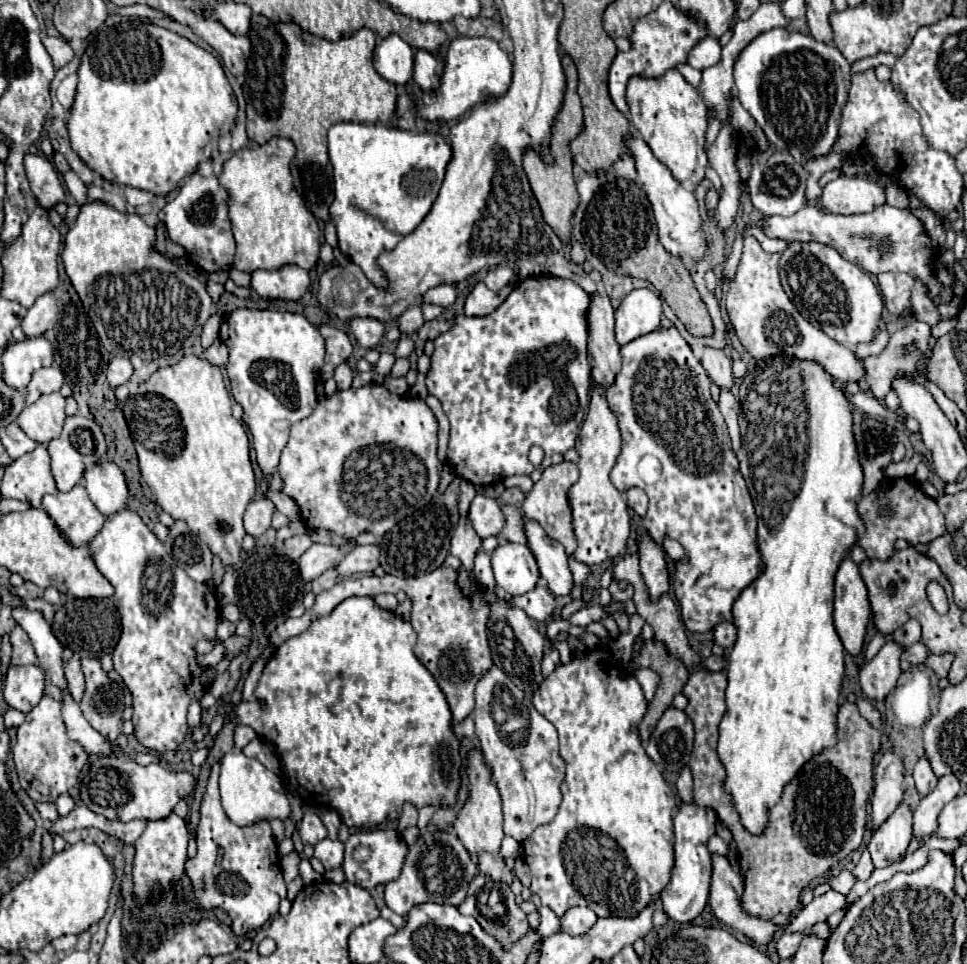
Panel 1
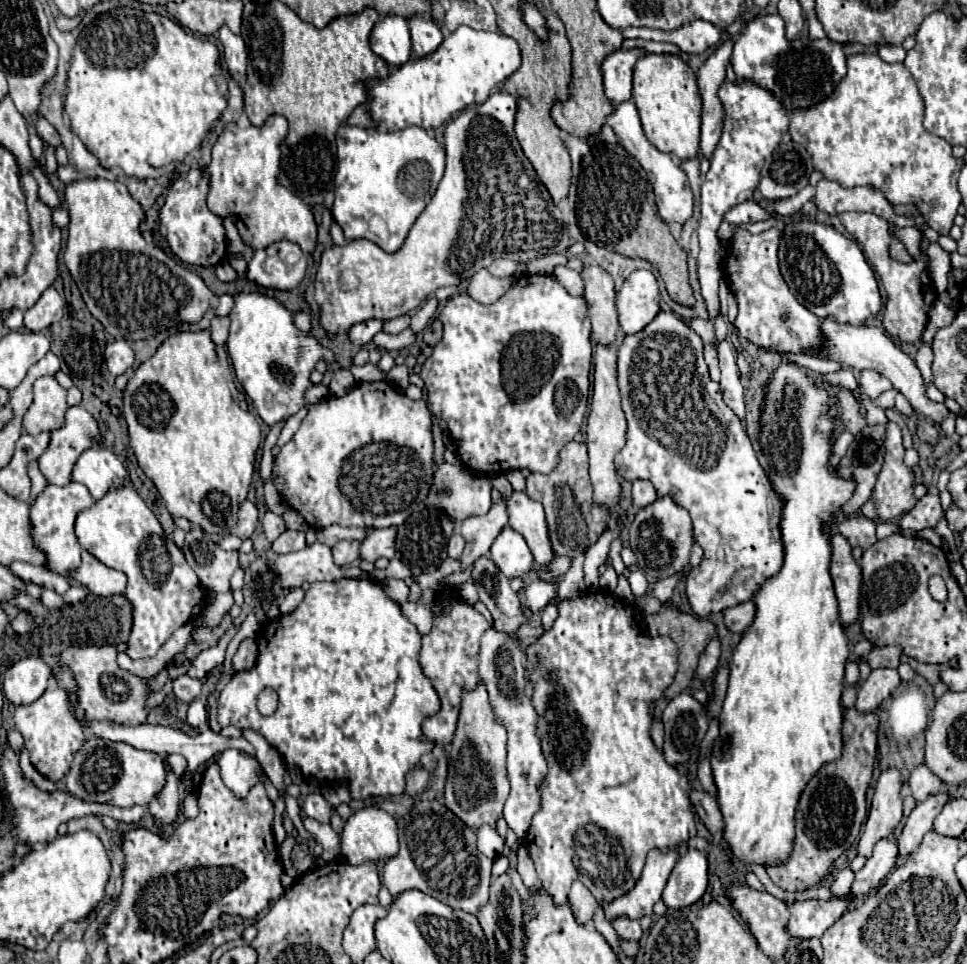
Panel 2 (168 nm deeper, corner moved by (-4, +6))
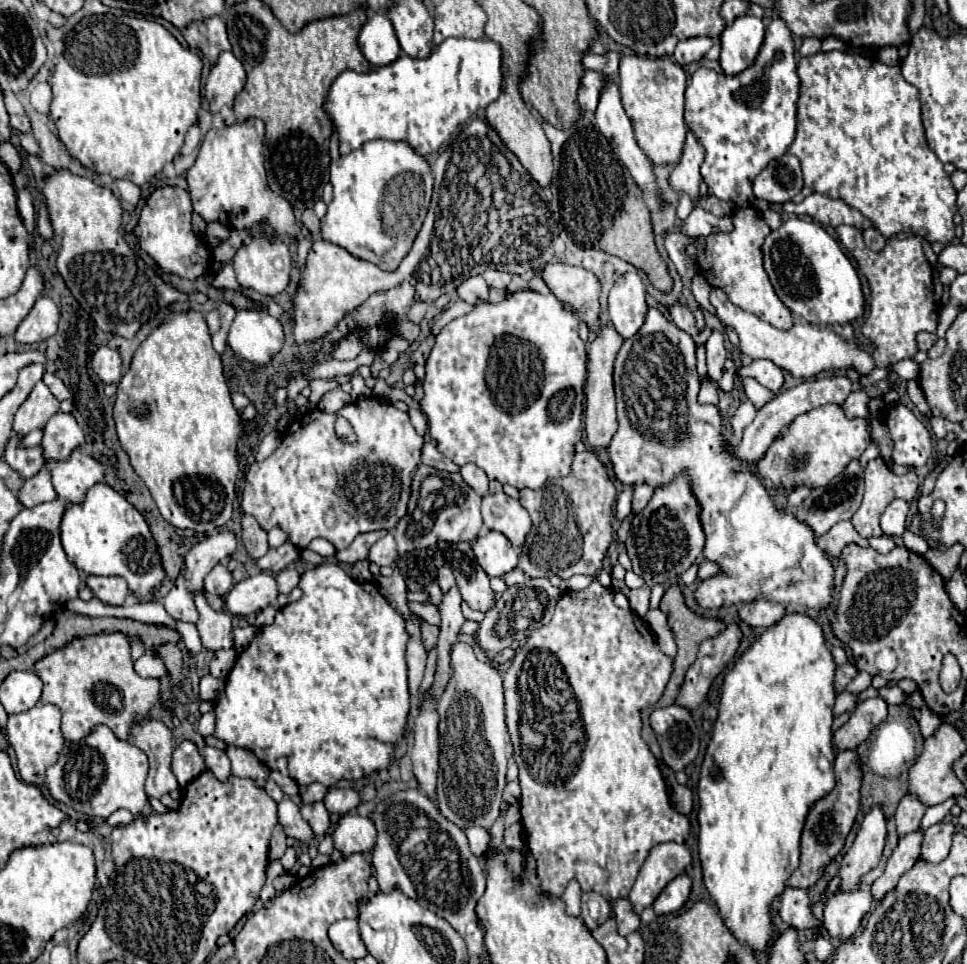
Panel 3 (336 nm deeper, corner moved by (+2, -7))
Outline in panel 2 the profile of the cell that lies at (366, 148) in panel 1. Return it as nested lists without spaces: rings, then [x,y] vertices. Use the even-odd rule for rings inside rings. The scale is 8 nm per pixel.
[[[340,126],[340,128],[338,128],[338,132],[336,132],[336,147],[338,168],[336,171],[336,200],[334,200],[334,204],[332,204],[332,218],[334,218],[336,222],[342,222],[342,226],[340,226],[340,228],[342,228],[344,236],[346,236],[346,240],[366,238],[366,240],[374,242],[374,238],[370,238],[370,226],[368,226],[368,220],[364,220],[364,218],[368,218],[368,216],[364,216],[364,194],[378,192],[378,218],[380,218],[380,220],[382,220],[382,224],[386,226],[384,230],[378,230],[378,246],[380,246],[382,250],[386,250],[386,252],[394,252],[394,250],[398,250],[398,248],[402,246],[404,238],[408,236],[408,232],[410,232],[412,224],[416,222],[416,218],[420,216],[420,212],[422,212],[422,210],[426,208],[426,204],[430,202],[430,198],[432,198],[432,194],[434,194],[434,190],[436,190],[438,182],[442,180],[442,174],[444,174],[444,148],[440,146],[440,142],[438,142],[436,138],[432,138],[432,136],[430,136],[424,128],[420,128],[420,126],[408,126],[408,128],[398,130],[398,132],[380,132],[380,130],[376,130],[376,128],[358,128],[358,126]]]

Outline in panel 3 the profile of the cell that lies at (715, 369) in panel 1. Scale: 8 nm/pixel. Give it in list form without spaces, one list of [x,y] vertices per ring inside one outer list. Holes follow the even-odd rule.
[[[674,305],[670,309],[670,315],[672,315],[672,321],[676,323],[676,327],[680,327],[682,331],[686,331],[690,337],[698,337],[700,331],[696,329],[694,315],[692,315],[692,311],[686,305]]]

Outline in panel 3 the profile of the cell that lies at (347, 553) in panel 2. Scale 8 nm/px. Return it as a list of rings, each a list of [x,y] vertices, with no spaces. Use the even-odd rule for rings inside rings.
[[[372,531],[372,533],[362,533],[362,535],[358,535],[346,549],[342,549],[342,551],[336,553],[336,559],[338,559],[340,563],[348,563],[348,565],[354,565],[356,561],[366,559],[370,547],[372,547],[384,533],[386,533],[386,531]]]

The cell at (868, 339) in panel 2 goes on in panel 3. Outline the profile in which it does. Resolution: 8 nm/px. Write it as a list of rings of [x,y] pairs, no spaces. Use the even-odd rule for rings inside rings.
[[[712,289],[710,303],[716,307],[716,313],[722,321],[722,325],[736,329],[740,337],[740,351],[750,355],[752,359],[768,359],[774,365],[778,365],[784,371],[790,371],[794,377],[816,377],[820,373],[834,373],[834,371],[848,371],[856,369],[858,375],[868,375],[874,371],[876,363],[874,357],[860,349],[856,343],[850,343],[842,339],[832,327],[816,327],[810,323],[796,323],[790,331],[774,329],[772,325],[764,323],[752,313],[740,311],[736,305],[728,303],[728,297],[720,289]]]

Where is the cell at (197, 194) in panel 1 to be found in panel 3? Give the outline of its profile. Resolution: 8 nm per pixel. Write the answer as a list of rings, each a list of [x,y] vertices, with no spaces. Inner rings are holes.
[[[162,187],[150,195],[138,221],[138,237],[140,247],[168,273],[194,281],[212,267],[210,247],[192,231],[192,201],[182,187]]]

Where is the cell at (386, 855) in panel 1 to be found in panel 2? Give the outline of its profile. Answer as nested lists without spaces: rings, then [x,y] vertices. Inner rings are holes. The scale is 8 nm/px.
[[[360,808],[356,810],[344,824],[342,836],[340,836],[342,856],[350,864],[362,864],[364,860],[386,860],[390,856],[398,854],[398,832],[396,832],[396,820],[380,810],[380,808]]]

